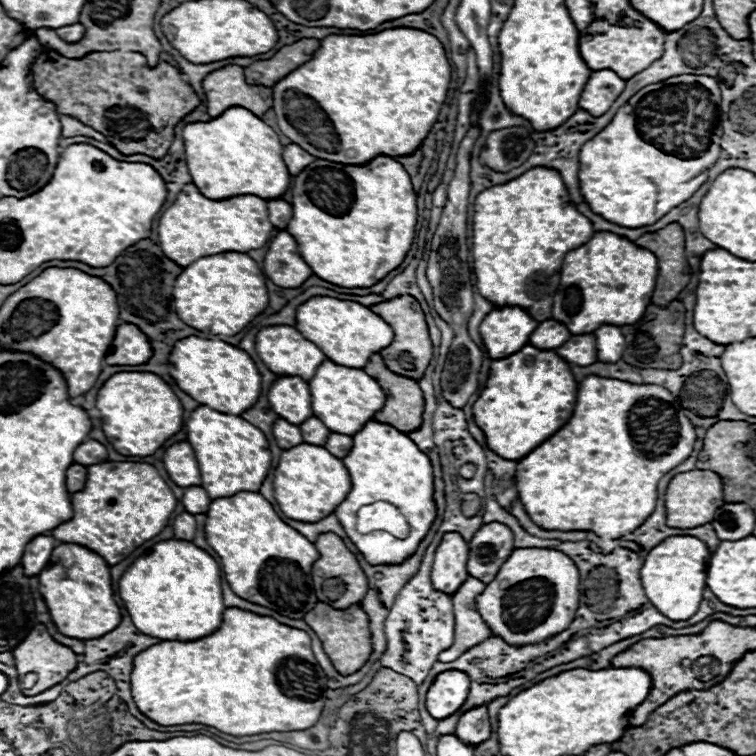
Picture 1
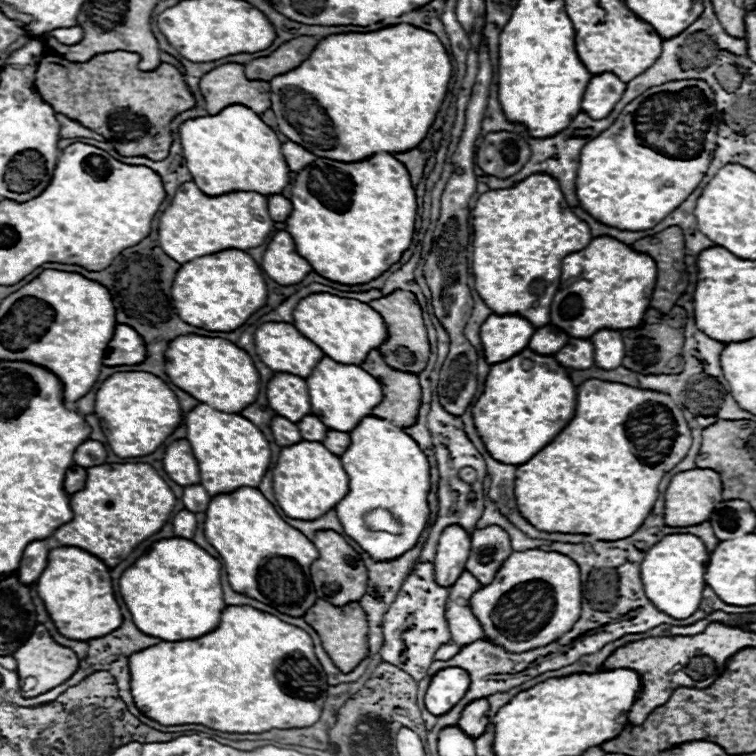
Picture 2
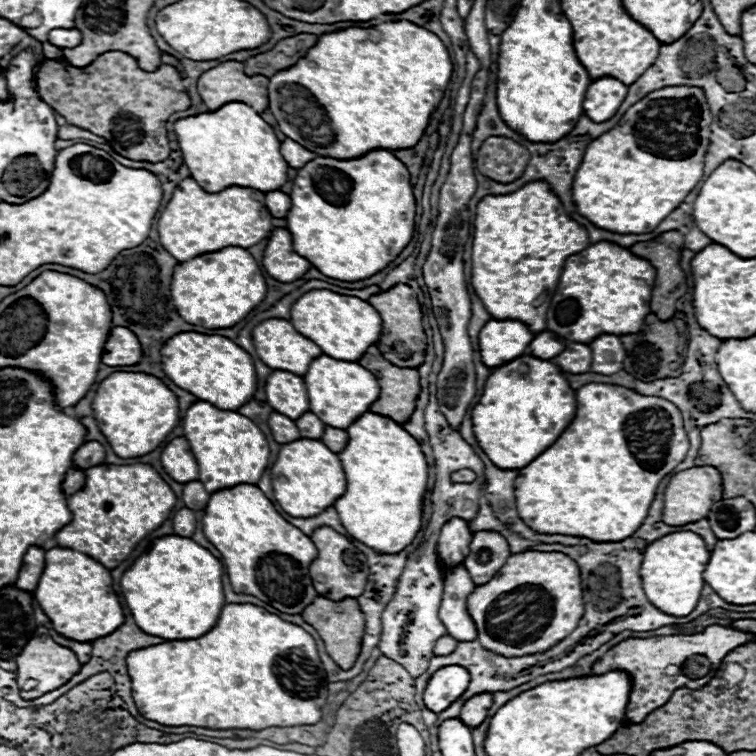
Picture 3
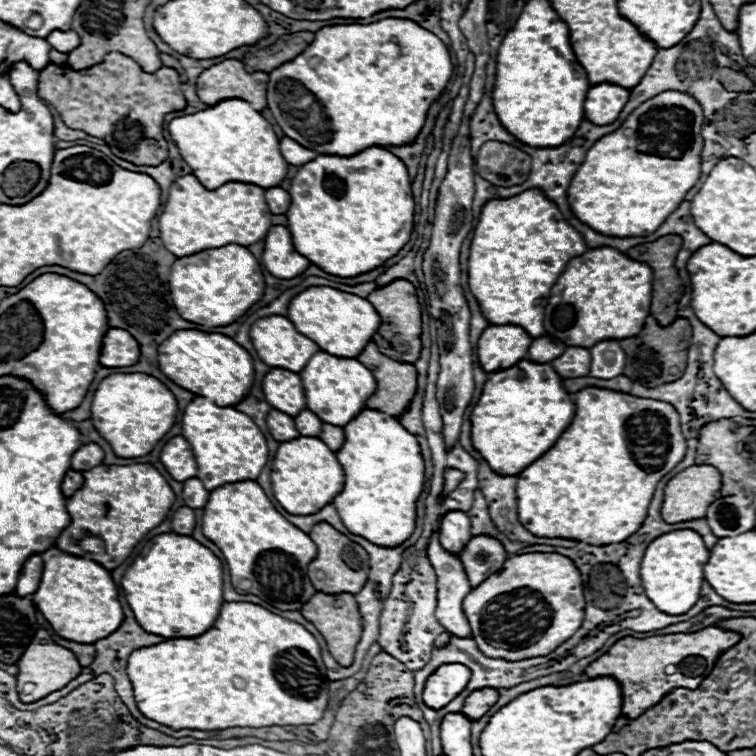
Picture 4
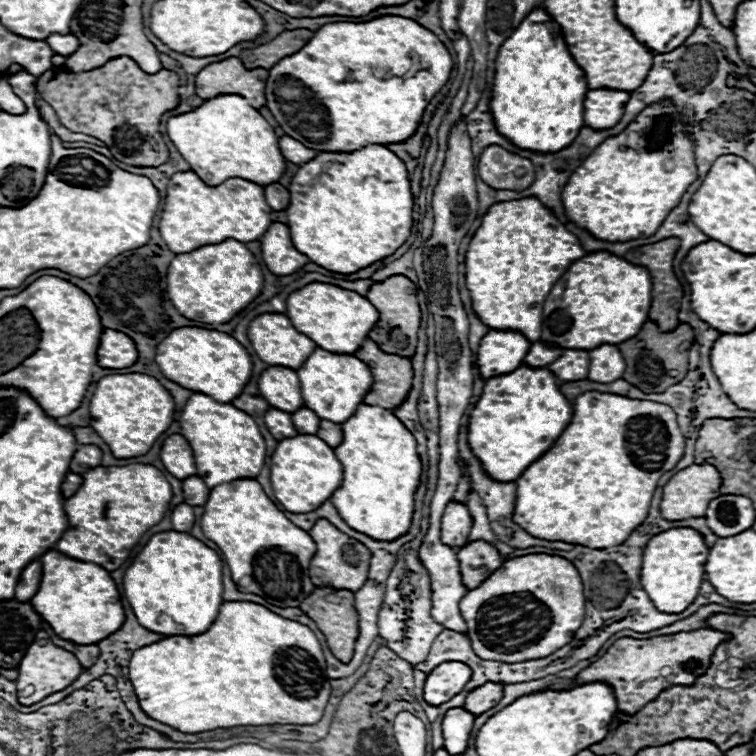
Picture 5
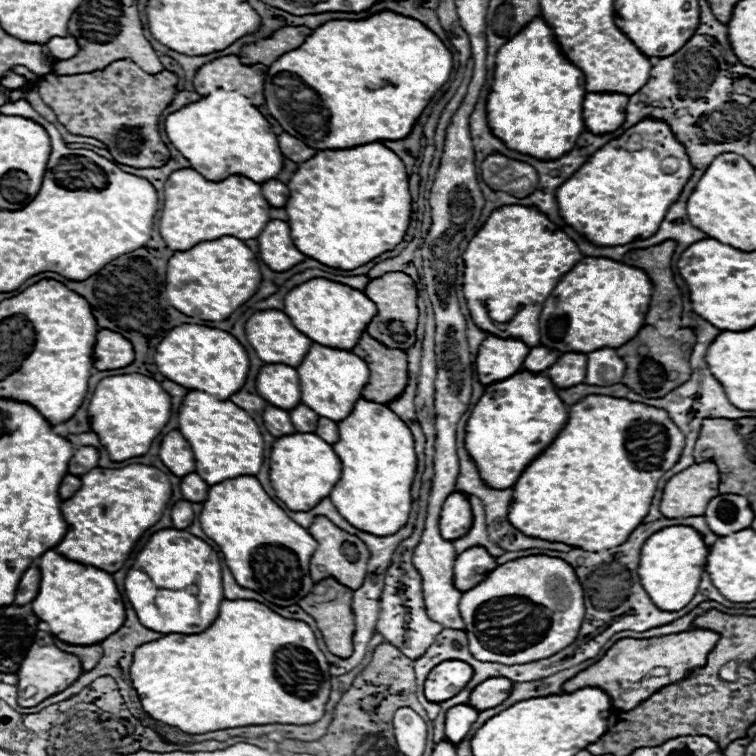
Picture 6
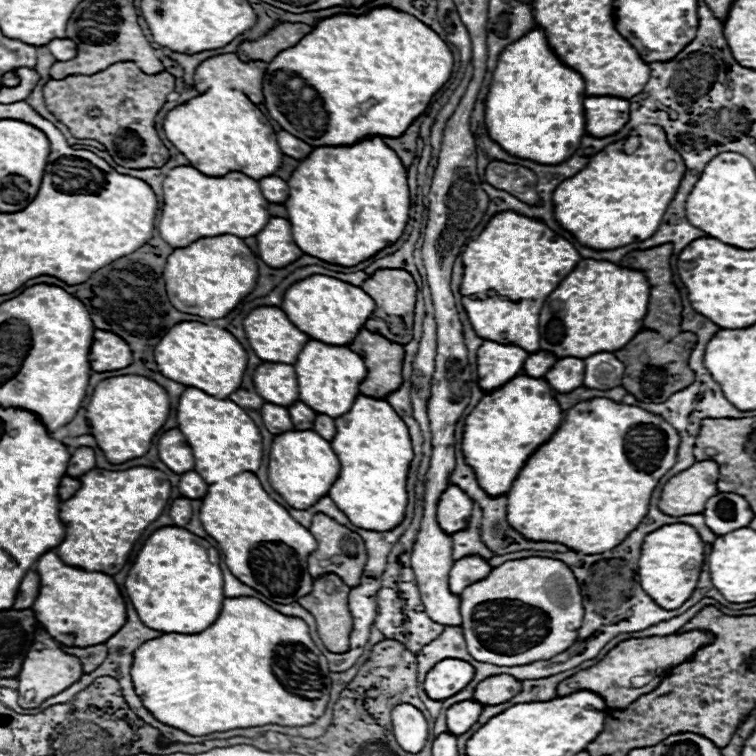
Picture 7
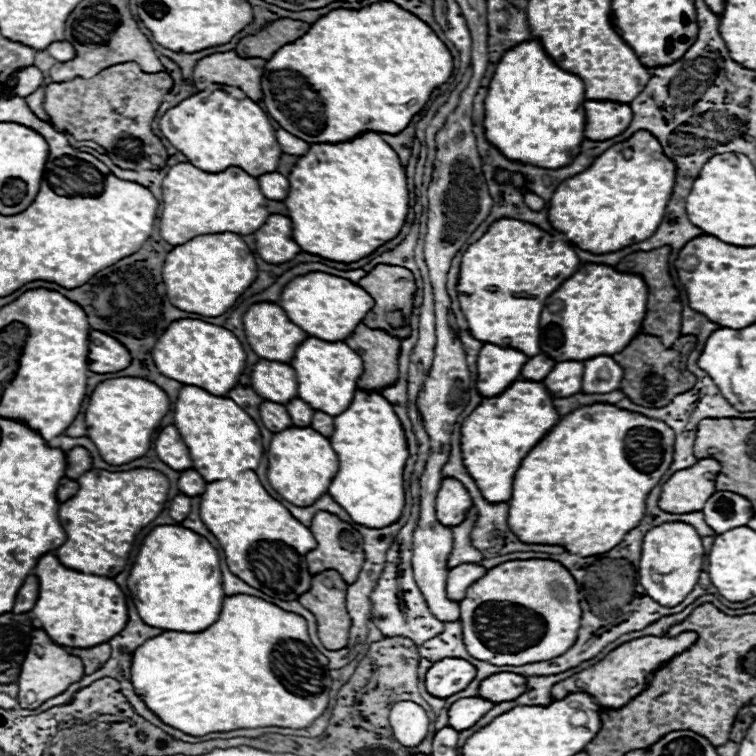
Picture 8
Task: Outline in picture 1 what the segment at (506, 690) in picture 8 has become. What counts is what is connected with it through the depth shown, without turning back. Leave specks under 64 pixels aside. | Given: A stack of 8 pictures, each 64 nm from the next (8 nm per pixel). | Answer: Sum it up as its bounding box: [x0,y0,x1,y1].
[456,706,492,748]

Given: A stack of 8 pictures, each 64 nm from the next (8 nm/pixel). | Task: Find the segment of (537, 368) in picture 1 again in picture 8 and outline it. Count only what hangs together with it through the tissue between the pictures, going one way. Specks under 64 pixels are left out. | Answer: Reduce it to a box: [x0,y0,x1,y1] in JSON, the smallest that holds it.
[462,380,560,502]

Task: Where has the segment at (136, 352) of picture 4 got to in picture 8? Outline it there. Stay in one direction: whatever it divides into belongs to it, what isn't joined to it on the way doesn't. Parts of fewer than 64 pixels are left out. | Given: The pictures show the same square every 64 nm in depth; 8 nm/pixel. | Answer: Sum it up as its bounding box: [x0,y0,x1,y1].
[88,332,130,374]

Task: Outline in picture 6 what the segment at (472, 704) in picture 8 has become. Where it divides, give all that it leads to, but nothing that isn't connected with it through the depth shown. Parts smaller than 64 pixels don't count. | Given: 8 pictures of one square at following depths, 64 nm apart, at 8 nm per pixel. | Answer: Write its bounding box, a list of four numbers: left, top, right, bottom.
[444,704,478,744]

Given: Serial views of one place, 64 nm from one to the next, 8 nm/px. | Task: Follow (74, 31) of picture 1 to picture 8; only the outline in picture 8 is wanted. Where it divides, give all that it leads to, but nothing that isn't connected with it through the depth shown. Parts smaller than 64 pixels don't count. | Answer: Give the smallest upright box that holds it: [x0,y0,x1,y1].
[48,42,76,62]

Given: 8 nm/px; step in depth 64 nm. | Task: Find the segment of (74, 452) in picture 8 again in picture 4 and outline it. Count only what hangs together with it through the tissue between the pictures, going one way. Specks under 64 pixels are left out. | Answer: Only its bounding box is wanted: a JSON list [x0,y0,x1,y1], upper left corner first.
[72,442,104,470]

